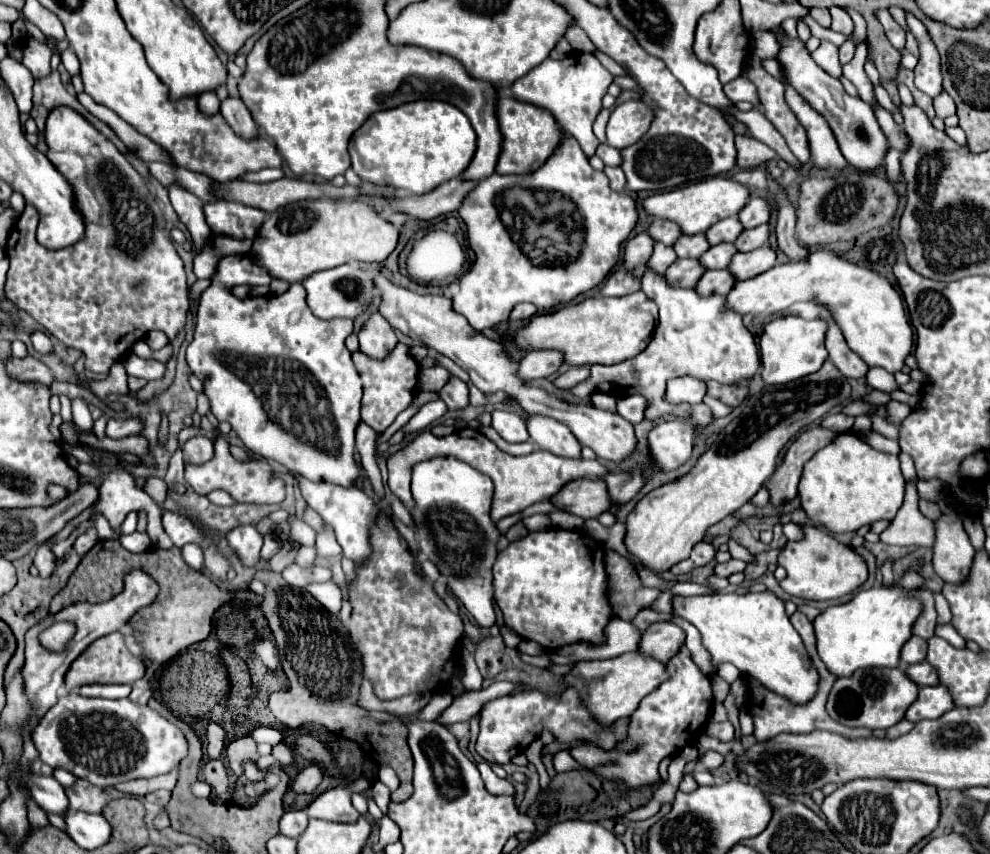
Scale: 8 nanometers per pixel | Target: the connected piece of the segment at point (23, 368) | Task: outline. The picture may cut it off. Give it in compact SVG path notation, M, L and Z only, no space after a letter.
M27 356L25 360L11 358L7 364L7 370L9 370L9 376L21 382L43 382L49 386L55 380L53 372L41 360L31 358L31 356Z

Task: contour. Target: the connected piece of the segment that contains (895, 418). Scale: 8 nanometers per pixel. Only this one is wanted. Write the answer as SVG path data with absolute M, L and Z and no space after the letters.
M891 400L891 402L885 404L885 412L887 412L887 422L889 424L899 424L911 414L911 406L905 404L905 402Z

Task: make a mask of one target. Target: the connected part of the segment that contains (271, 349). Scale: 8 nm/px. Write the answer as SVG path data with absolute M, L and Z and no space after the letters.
M231 254L223 256L217 264L217 270L211 278L211 286L201 294L199 308L197 308L197 324L195 324L195 338L187 348L187 362L191 372L203 380L205 394L211 402L211 412L219 422L229 422L237 436L243 440L243 444L257 456L263 456L267 460L275 460L283 464L289 472L297 472L299 476L311 480L311 482L331 482L343 488L355 486L357 478L363 476L363 468L355 462L355 428L361 422L359 410L361 410L361 378L351 362L351 352L345 348L345 338L353 332L353 322L349 318L333 318L333 320L321 320L311 314L307 302L305 302L305 288L301 284L291 284L291 288L281 296L249 296L249 298L237 298L231 294L231 288L237 284L267 284L271 280L269 272L261 268L251 254Z

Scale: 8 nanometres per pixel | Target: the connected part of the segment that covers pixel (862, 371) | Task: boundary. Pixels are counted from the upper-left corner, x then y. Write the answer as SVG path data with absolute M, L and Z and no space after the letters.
M819 308L819 318L825 318L825 322L829 322L829 336L825 340L827 350L829 350L829 360L841 370L841 374L845 378L863 378L869 370L869 366L865 364L865 360L857 354L853 354L853 350L847 346L841 328L837 326L837 322L833 322L829 318L829 312L825 308Z

